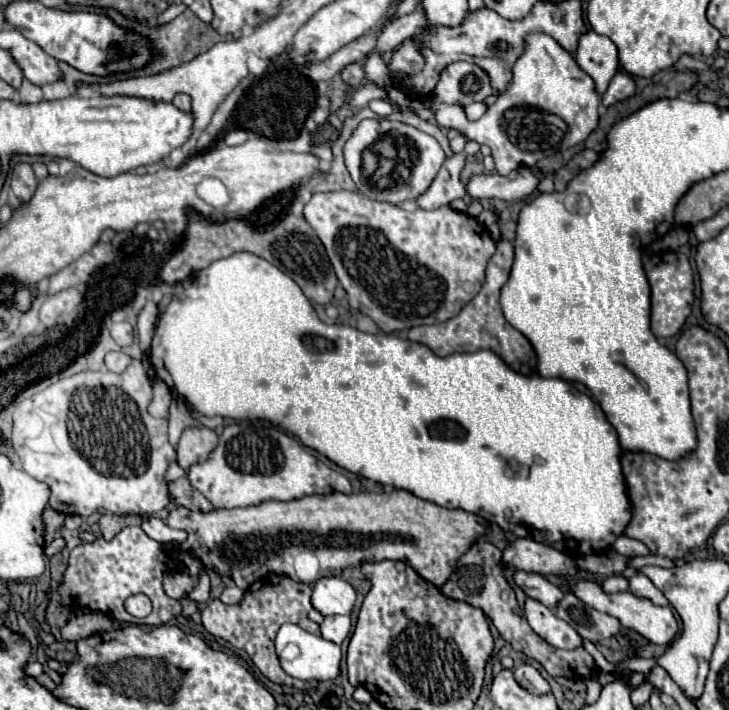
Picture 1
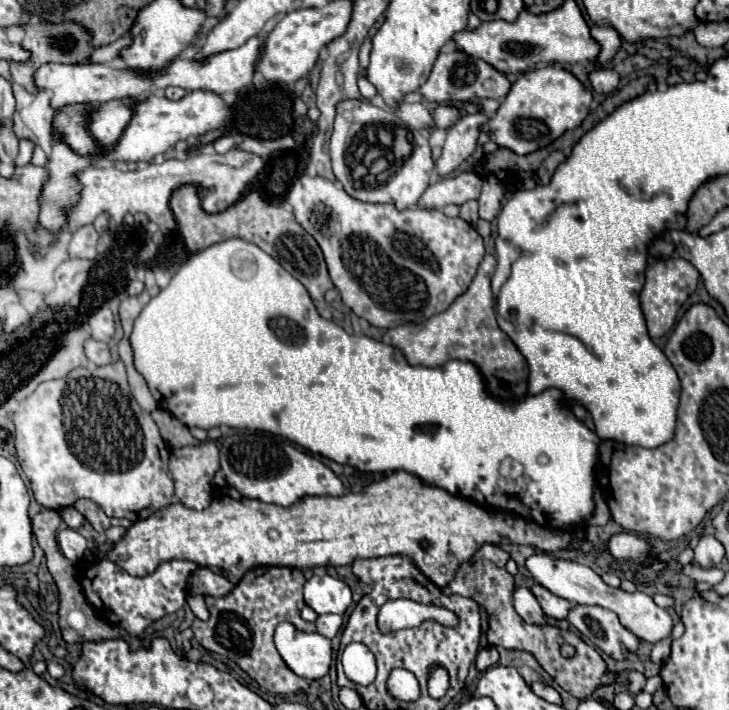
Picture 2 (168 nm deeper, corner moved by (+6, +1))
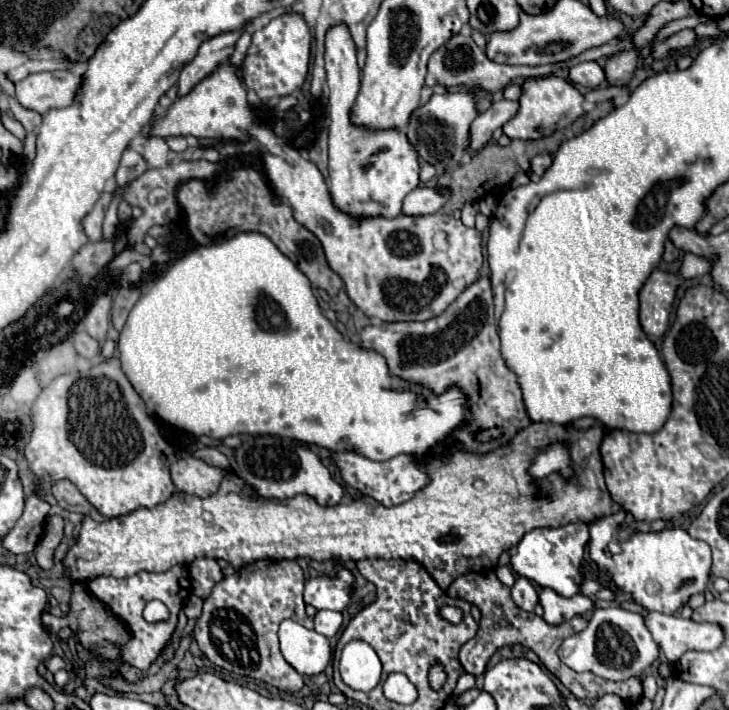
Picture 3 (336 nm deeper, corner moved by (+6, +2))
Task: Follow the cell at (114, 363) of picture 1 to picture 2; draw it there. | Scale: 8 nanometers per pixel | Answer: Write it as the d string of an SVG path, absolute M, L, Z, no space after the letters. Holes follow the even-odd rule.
M88 340L84 348L86 348L86 356L88 356L88 360L92 360L96 366L104 366L104 364L112 362L108 344L98 342L98 340Z

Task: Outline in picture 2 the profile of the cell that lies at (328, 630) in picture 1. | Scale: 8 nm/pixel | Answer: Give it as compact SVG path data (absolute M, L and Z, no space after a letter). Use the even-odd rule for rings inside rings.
M322 614L316 620L318 634L322 634L326 638L334 638L340 632L340 626L342 626L342 616L340 614Z

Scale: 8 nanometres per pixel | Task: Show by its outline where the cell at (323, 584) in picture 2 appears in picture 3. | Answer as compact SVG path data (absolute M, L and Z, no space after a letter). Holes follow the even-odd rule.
M336 567L336 575L320 575L306 581L304 601L312 607L330 609L330 611L344 611L354 593L354 575Z

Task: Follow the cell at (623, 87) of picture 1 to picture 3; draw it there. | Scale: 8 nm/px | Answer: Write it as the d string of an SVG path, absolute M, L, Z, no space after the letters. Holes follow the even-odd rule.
M590 61L590 63L580 63L580 65L570 67L568 77L570 77L570 81L572 81L574 85L582 85L582 87L586 87L586 89L596 89L596 87L602 85L604 79L606 79L606 77L604 77L604 69L602 69L598 63L594 63L594 61Z

